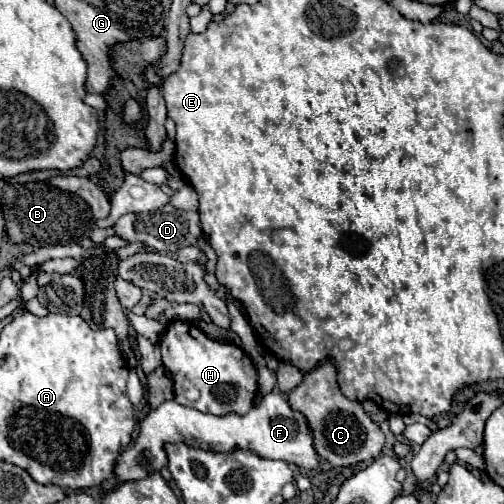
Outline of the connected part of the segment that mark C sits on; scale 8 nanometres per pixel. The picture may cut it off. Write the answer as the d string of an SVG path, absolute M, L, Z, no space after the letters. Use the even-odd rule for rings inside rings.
M326 362L320 364L312 374L306 374L302 384L288 394L292 410L304 414L310 434L314 438L314 450L324 458L332 468L346 468L380 456L384 448L384 434L376 422L364 412L360 402L348 400L340 394L336 386L336 368Z

